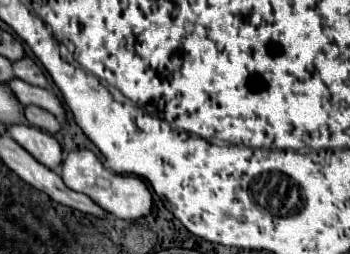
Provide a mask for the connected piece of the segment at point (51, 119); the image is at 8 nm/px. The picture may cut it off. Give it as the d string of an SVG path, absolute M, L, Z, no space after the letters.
M26 107L26 119L30 121L30 125L34 125L34 127L38 127L38 129L42 129L42 131L48 131L48 133L58 133L60 131L60 121L52 115L52 113L48 113L46 109L42 109L42 107Z

